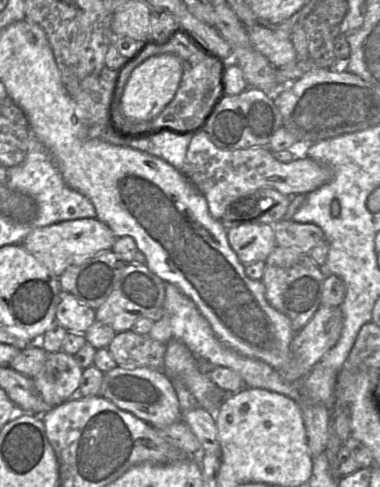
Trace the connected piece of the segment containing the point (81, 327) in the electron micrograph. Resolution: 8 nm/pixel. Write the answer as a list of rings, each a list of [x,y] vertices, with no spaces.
[[[59,293],[55,321],[68,330],[84,334],[96,321],[95,310],[84,305],[70,293]]]

